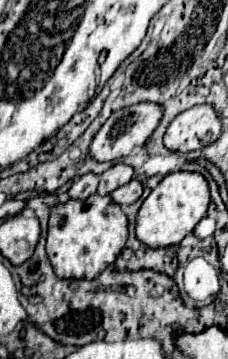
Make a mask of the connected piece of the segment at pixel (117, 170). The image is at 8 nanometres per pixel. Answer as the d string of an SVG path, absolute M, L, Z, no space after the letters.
M116 164L112 166L110 170L106 170L102 176L100 176L100 184L98 184L98 192L100 196L108 196L112 194L116 188L128 184L134 176L134 170L126 164Z

